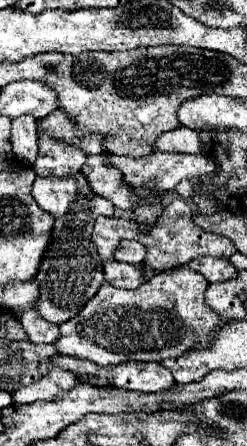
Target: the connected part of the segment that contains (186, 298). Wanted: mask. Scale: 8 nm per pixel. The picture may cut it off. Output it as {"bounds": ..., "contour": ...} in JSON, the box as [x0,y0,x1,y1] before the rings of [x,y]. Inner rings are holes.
{"bounds":[54,266,226,366],"contour":[[[178,266],[174,270],[166,270],[164,274],[150,278],[136,290],[122,290],[122,288],[112,288],[110,284],[104,284],[96,292],[96,296],[82,308],[82,312],[78,316],[74,316],[72,320],[66,320],[64,324],[58,326],[60,340],[56,340],[54,348],[62,356],[86,358],[86,360],[92,360],[102,366],[122,364],[122,362],[130,362],[130,360],[158,362],[162,358],[172,358],[172,354],[176,358],[178,354],[182,354],[194,346],[200,346],[200,344],[204,346],[208,342],[210,326],[216,328],[226,322],[204,304],[206,286],[208,286],[208,282],[204,280],[204,276],[190,270],[188,266]]]}

